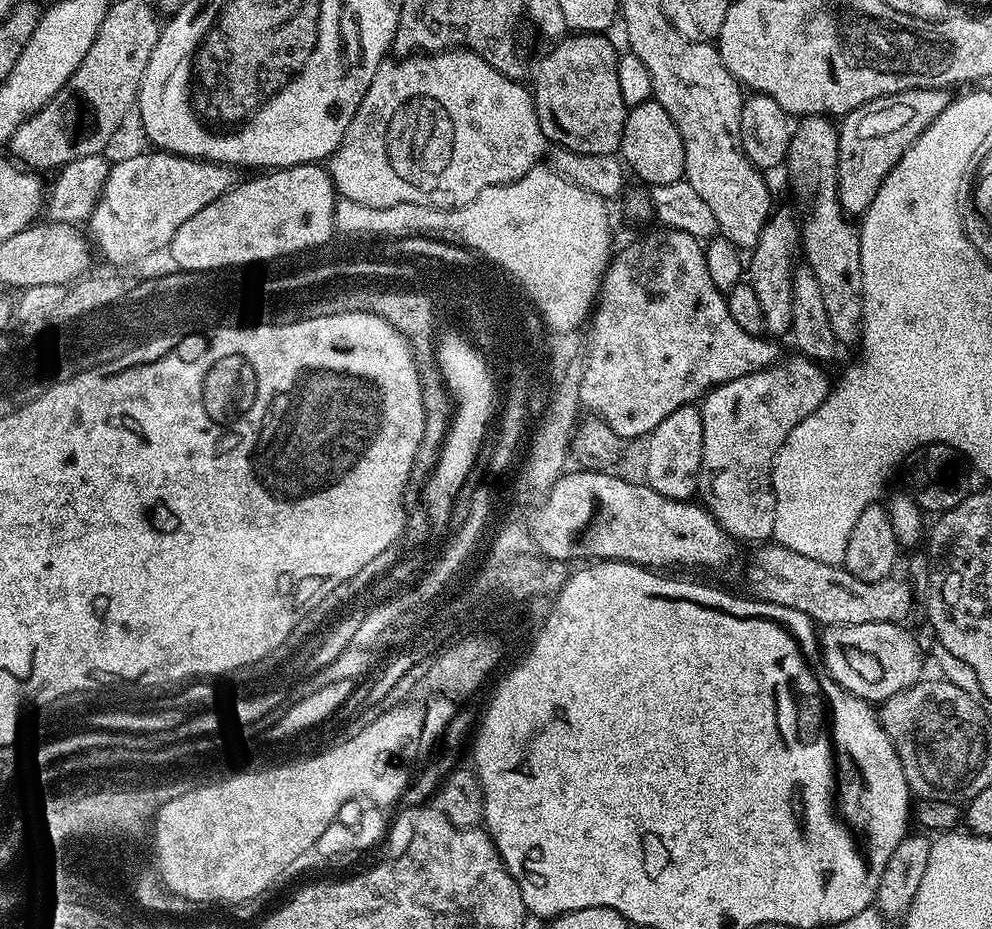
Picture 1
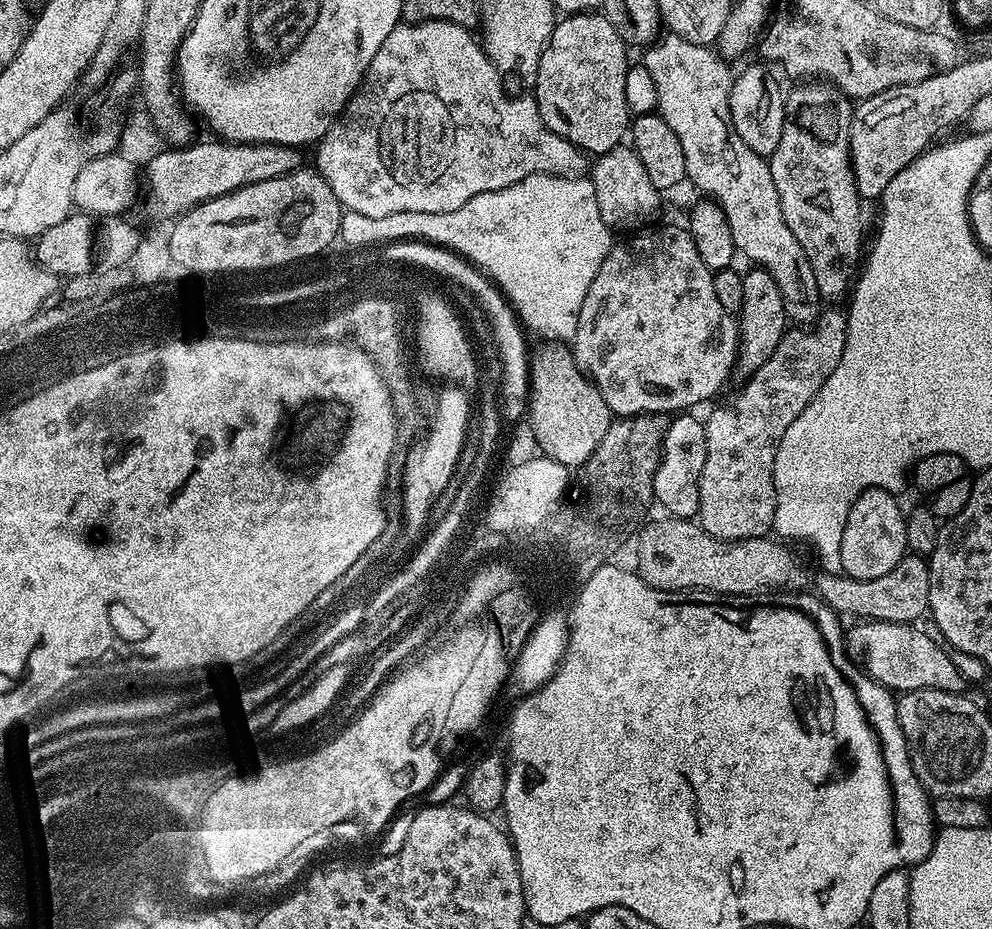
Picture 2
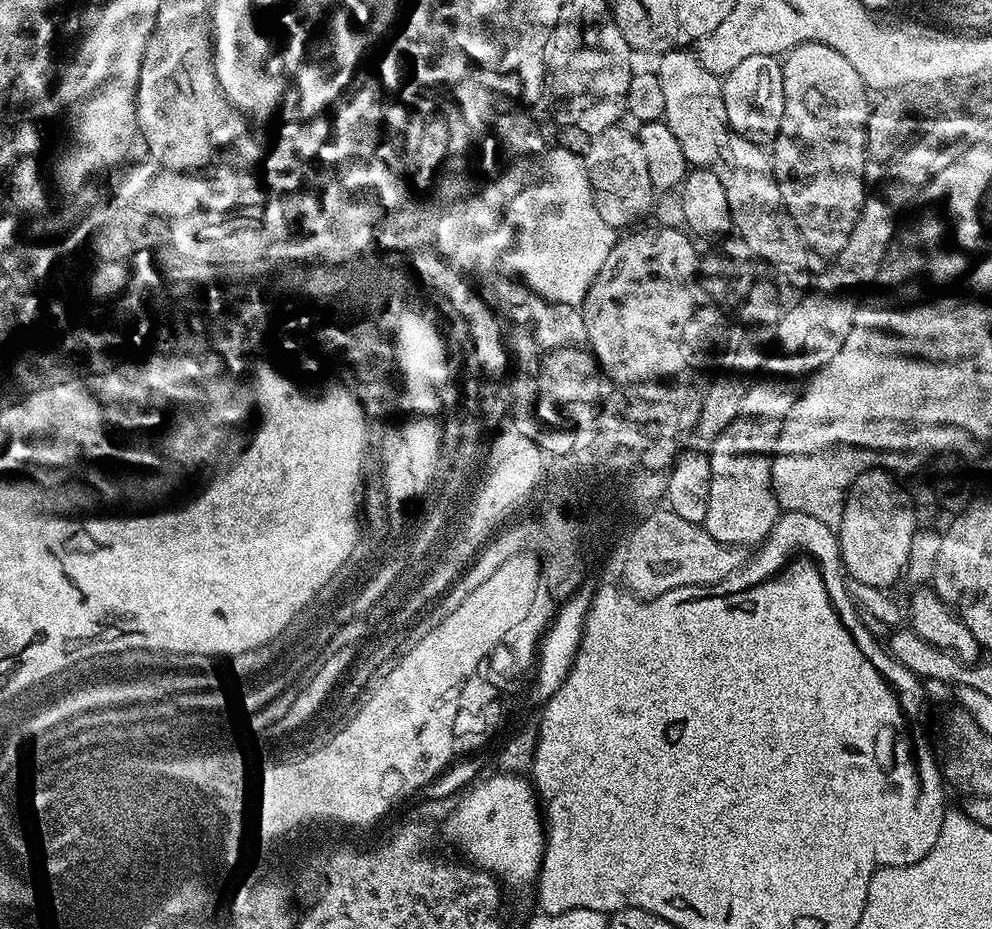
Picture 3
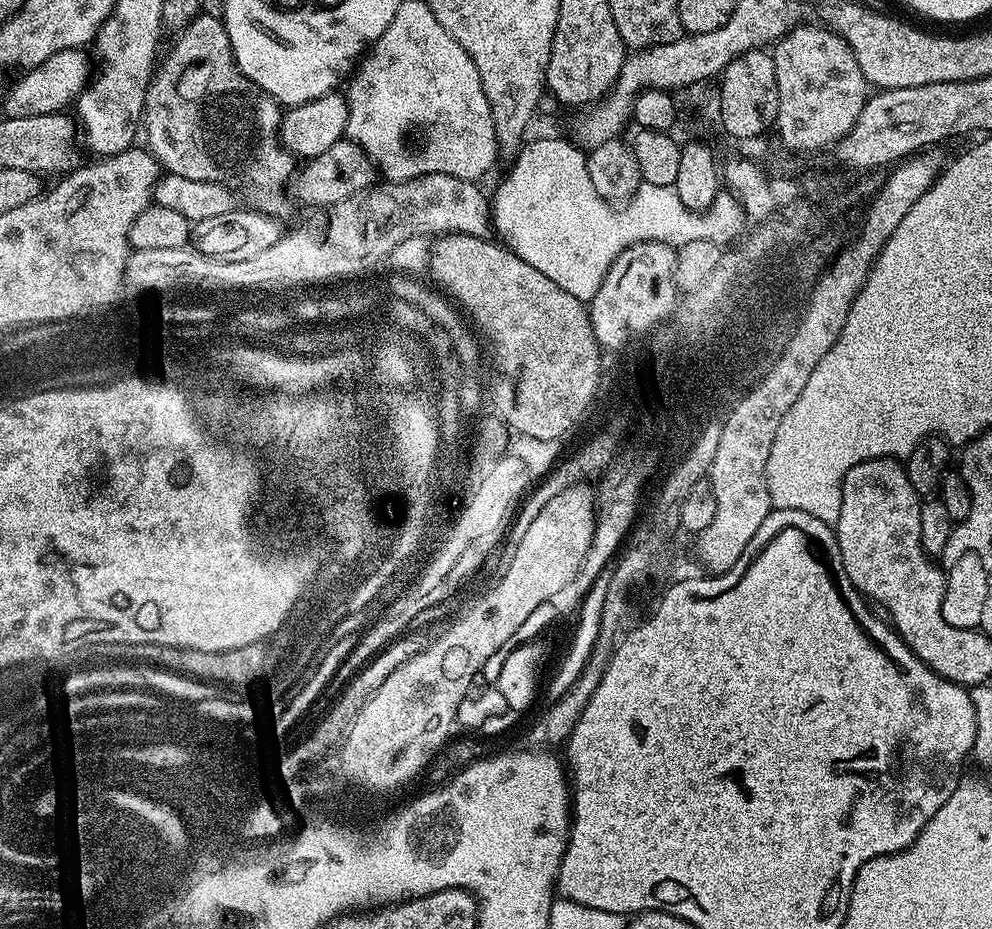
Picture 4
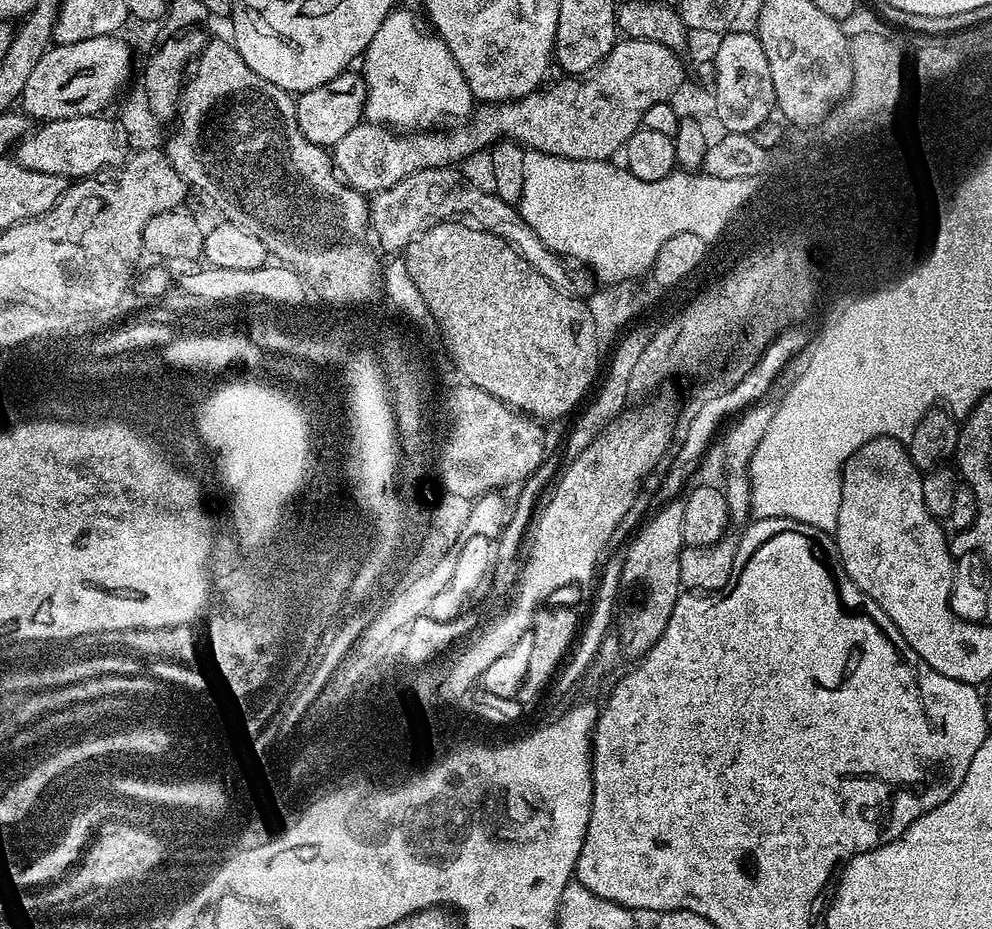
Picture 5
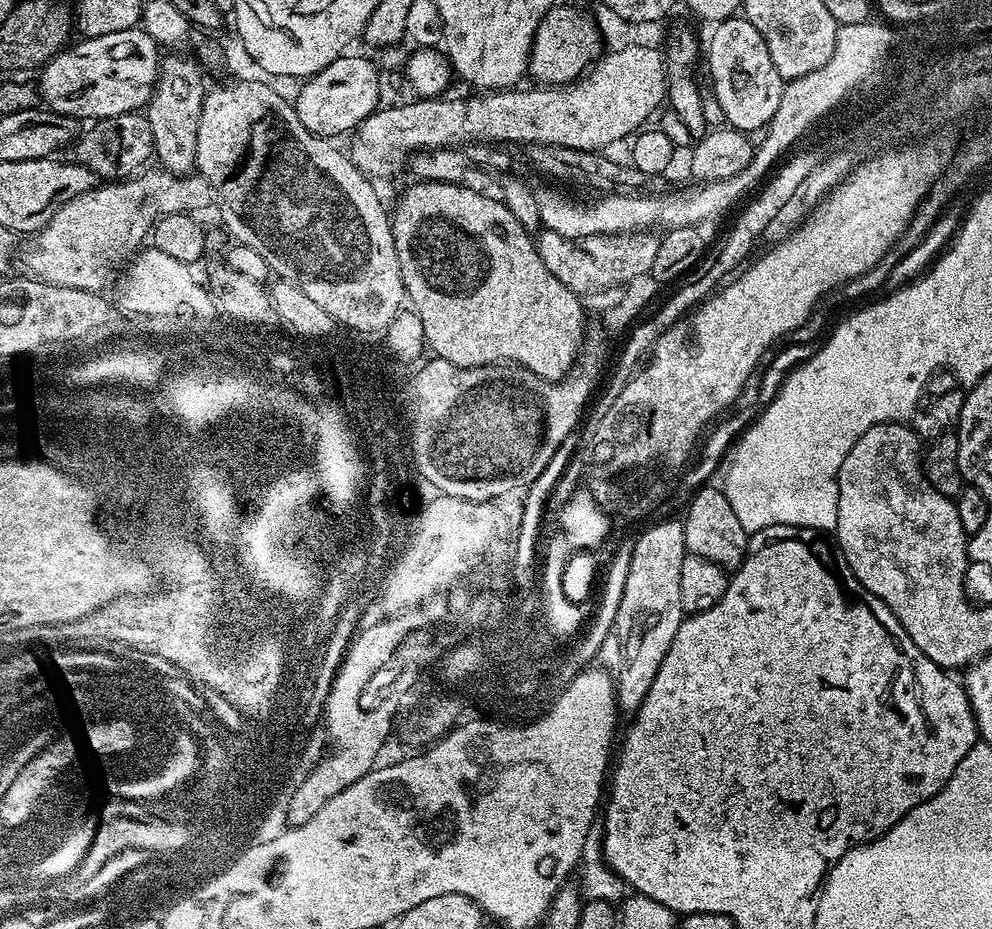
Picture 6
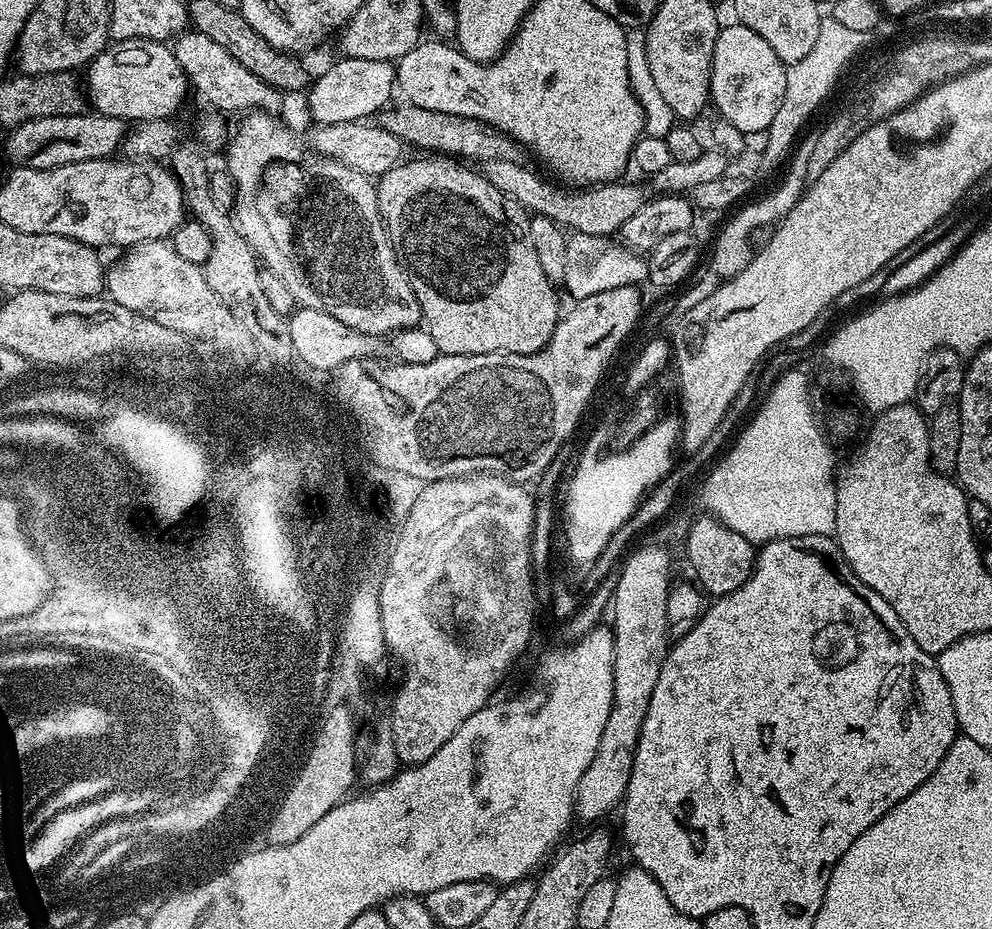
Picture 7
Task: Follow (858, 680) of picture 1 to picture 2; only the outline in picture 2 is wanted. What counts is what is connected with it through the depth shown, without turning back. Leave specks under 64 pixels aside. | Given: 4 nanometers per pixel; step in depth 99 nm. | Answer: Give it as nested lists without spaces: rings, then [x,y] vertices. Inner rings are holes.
[[[885,620],[856,622],[846,632],[846,651],[855,658],[873,680],[896,694],[933,688],[963,693],[964,676],[954,666],[949,649],[939,639],[931,640],[915,623],[895,624]],[[940,644],[941,645],[940,645]],[[857,656],[857,657],[856,657]],[[860,660],[861,661],[860,661]],[[864,663],[864,664],[863,664]]]

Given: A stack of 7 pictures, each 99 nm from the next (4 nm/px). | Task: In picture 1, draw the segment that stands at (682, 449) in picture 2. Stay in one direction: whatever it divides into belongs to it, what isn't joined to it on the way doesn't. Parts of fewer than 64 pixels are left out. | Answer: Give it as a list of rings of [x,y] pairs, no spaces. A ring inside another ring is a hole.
[[[687,404],[674,410],[674,414],[666,414],[666,418],[662,418],[662,422],[658,422],[658,426],[648,433],[646,443],[648,449],[644,452],[644,472],[648,475],[646,477],[648,487],[658,490],[658,494],[666,498],[692,500],[698,492],[702,466],[702,418],[699,407],[696,404]]]

